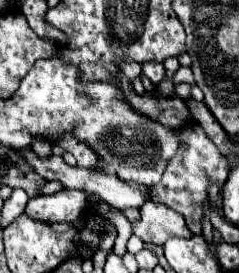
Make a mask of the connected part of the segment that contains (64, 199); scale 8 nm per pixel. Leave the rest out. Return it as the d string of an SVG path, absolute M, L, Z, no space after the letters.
M63 189L49 197L33 197L27 203L25 213L33 219L47 223L75 221L87 207L87 195L81 191Z

